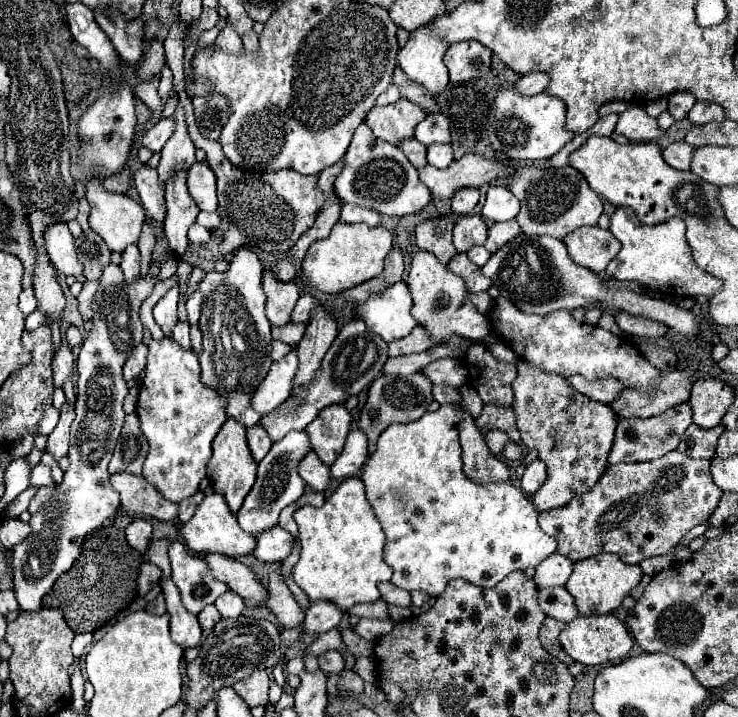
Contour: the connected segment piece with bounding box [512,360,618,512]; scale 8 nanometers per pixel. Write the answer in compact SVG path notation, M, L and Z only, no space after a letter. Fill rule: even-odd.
M524 360L518 362L518 378L512 388L516 394L514 414L522 442L529 451L538 452L548 472L546 482L532 496L532 504L536 504L540 512L566 506L572 498L588 492L608 468L608 452L618 418L606 404L576 392L566 378L542 372Z

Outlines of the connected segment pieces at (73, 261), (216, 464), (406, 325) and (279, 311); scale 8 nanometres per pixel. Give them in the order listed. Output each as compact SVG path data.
M54 222L46 226L44 240L46 240L46 252L56 270L60 270L66 276L82 274L82 264L78 262L76 256L74 236L70 234L66 222Z
M230 416L226 420L226 424L220 428L220 432L216 434L212 450L214 450L214 454L212 454L210 464L206 468L210 484L212 484L214 492L218 492L218 494L222 494L226 498L230 510L236 514L238 508L242 506L242 500L246 498L246 494L250 492L250 488L252 488L252 484L256 480L256 468L258 468L258 464L250 456L250 450L248 450L248 444L246 444L246 428L244 428L244 424L236 422Z
M396 282L386 292L372 296L366 304L358 306L356 316L366 320L366 326L380 334L386 342L404 338L416 326L410 314L412 296L404 282Z
M264 260L264 272L262 272L262 286L266 294L266 316L272 326L284 326L290 320L292 308L300 298L298 286L294 282L284 284L276 280L272 272L272 262Z

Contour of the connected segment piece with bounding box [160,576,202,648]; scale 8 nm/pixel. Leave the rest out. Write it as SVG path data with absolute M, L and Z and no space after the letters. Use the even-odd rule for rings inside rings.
M172 576L160 580L160 588L166 598L166 608L170 614L170 632L174 636L174 640L178 640L178 644L184 648L194 648L202 636L202 628L198 624L198 618L182 606L180 592L174 586Z

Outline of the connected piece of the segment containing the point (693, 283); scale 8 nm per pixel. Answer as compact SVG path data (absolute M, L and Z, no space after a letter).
M618 206L610 216L610 232L622 242L622 250L606 266L606 276L640 282L664 296L712 296L722 288L722 282L716 276L710 276L696 266L682 218L670 218L662 224L646 226L638 220L638 216L634 216L632 208Z

